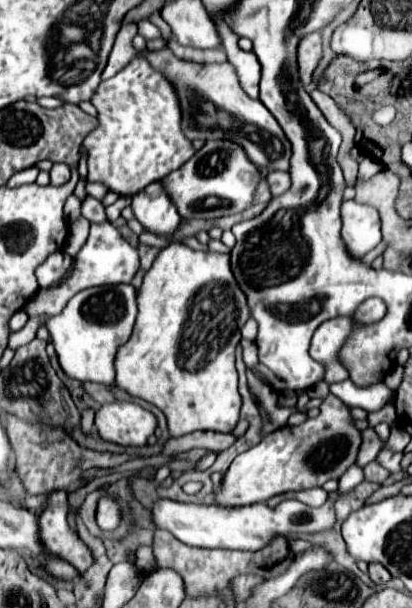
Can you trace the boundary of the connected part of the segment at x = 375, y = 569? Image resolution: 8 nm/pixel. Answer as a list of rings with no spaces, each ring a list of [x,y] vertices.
[[[370,563],[368,565],[368,575],[376,585],[384,585],[386,581],[390,581],[390,573],[386,567],[382,567],[380,563]]]

